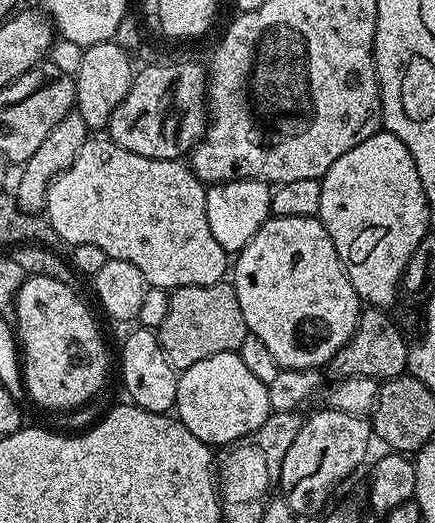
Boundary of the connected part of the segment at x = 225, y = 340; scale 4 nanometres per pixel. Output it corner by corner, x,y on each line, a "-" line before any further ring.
229,282
172,289
167,318
163,318
156,333
167,362
178,370
195,366
195,362
203,362
203,358
211,358
211,354
237,352
243,346
243,338
251,334
243,310
239,310
239,298

